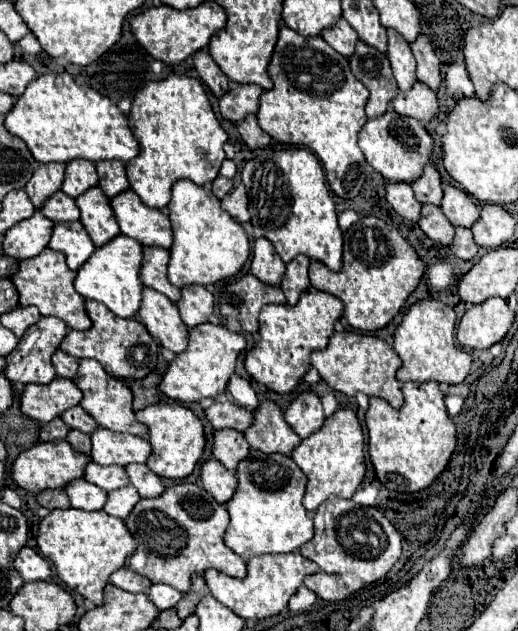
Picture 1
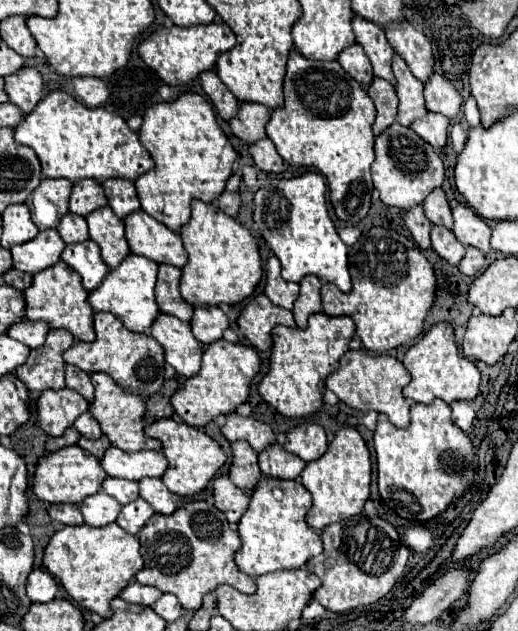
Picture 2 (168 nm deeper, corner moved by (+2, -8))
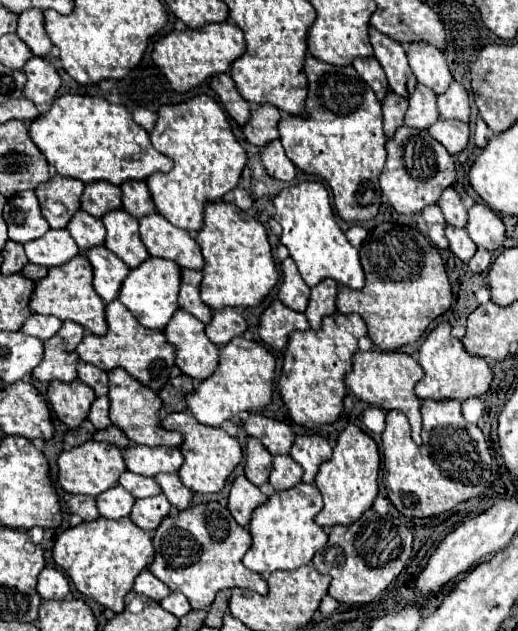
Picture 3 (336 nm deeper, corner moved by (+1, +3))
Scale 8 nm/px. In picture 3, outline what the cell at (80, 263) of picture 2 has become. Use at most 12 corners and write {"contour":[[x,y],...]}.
{"contour":[[103,245],[79,249],[93,267],[105,303],[119,293],[129,267]]}

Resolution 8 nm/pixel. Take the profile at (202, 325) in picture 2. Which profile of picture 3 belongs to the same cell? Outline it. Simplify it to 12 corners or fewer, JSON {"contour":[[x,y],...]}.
{"contour":[[233,307],[213,311],[205,333],[225,345],[247,329]]}

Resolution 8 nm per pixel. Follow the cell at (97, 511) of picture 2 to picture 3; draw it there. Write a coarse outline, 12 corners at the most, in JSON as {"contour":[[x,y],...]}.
{"contour":[[121,485],[95,497],[99,515],[129,515],[135,497]]}

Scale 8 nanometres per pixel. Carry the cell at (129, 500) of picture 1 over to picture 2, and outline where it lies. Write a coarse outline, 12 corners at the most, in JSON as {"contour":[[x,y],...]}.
{"contour":[[138,498],[118,516],[118,524],[138,534],[154,516],[154,508]]}

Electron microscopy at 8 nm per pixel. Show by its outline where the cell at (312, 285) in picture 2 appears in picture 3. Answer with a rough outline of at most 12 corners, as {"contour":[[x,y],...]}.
{"contour":[[323,279],[311,287],[305,317],[311,329],[335,313],[337,283]]}

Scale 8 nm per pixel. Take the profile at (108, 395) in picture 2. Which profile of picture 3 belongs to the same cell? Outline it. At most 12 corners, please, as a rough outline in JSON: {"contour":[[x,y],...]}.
{"contour":[[125,369],[109,375],[109,419],[129,441],[179,447],[161,399]]}

